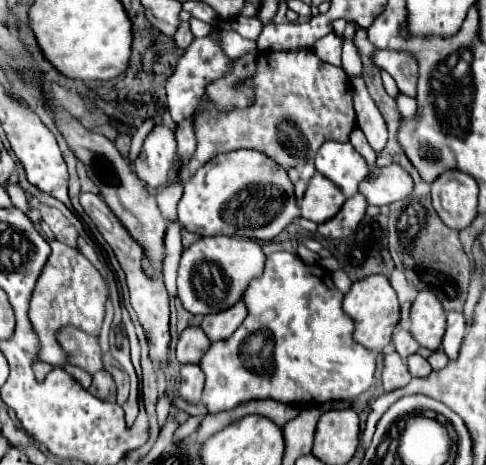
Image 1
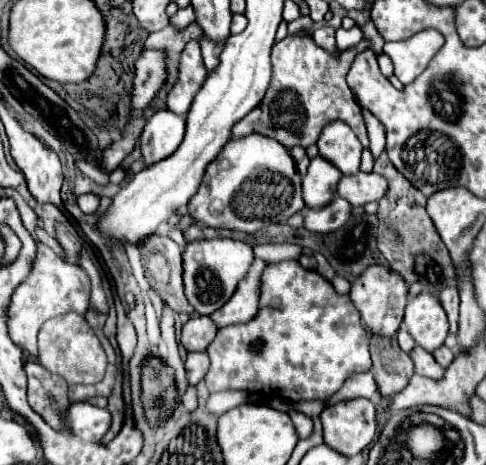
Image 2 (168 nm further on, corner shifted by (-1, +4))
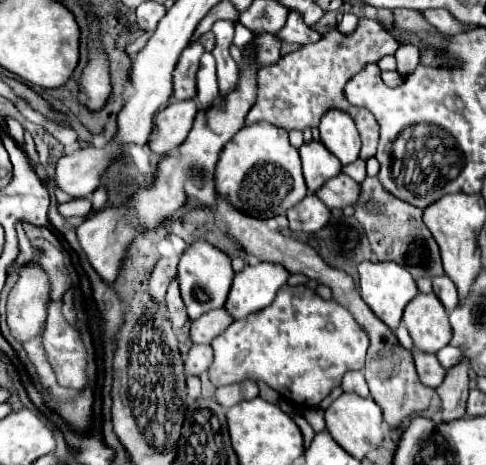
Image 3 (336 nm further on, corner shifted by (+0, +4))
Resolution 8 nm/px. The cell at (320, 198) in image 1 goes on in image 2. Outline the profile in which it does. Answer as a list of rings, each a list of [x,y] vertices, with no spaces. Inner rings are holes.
[[[315,156],[307,168],[307,174],[303,176],[303,200],[309,208],[321,208],[325,206],[337,188],[337,182],[341,180],[341,172],[331,166],[329,160]]]

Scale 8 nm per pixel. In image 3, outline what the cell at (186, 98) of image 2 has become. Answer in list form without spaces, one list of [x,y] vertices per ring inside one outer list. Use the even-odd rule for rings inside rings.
[[[194,42],[182,54],[174,70],[174,98],[176,100],[192,100],[196,98],[196,72],[200,66],[200,56],[204,48]]]

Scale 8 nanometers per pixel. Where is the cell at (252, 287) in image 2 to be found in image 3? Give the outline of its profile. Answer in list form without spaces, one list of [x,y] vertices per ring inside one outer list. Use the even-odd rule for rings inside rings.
[[[258,262],[246,266],[234,276],[224,308],[234,320],[246,318],[252,312],[266,308],[274,300],[278,288],[288,282],[288,278],[288,270],[274,262]]]

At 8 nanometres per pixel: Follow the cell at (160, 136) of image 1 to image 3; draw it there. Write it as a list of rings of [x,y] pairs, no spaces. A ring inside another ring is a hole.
[[[194,100],[186,102],[170,102],[164,110],[160,110],[154,118],[156,136],[148,142],[148,148],[156,156],[168,154],[172,148],[180,146],[188,132],[192,130],[192,122],[196,116]]]

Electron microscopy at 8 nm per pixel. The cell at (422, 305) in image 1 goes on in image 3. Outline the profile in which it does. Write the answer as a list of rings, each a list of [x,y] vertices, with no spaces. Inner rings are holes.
[[[432,292],[416,294],[404,308],[402,320],[414,340],[414,348],[420,352],[436,354],[452,338],[448,314]]]

